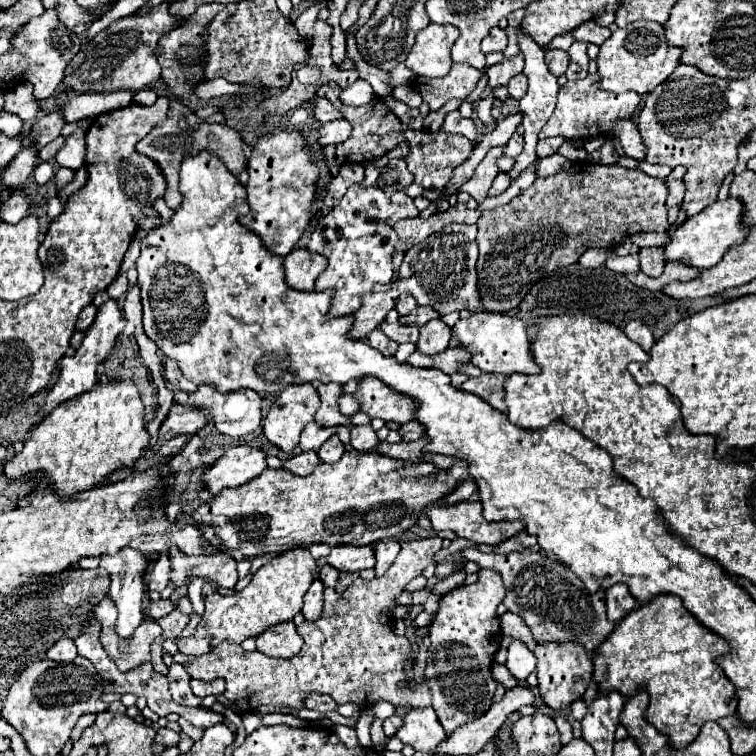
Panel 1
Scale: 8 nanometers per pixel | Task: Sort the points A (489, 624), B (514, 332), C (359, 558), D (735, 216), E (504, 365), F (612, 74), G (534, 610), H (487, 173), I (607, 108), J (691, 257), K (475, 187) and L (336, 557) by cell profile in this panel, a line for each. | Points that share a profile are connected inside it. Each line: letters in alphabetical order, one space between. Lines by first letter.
A
B E
C L
D J
F
G
H K
I

